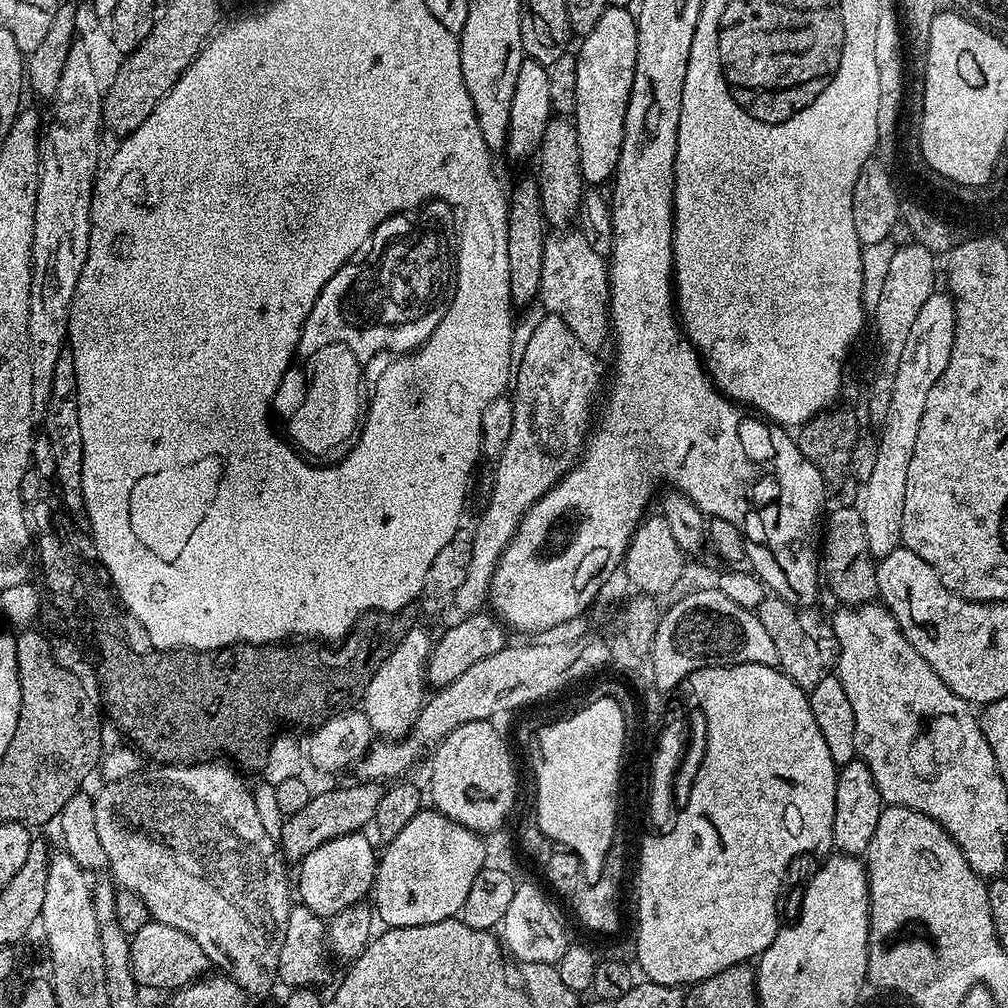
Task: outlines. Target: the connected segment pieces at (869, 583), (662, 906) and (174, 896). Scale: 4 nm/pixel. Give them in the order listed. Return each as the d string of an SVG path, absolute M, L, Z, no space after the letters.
M856 506L836 508L826 516L822 528L822 580L844 606L866 604L877 599L876 565L867 545L866 529L863 518Z
M732 664L728 668L703 668L690 677L692 684L692 696L696 699L696 704L700 707L700 712L704 715L704 757L700 760L700 765L696 768L696 777L692 780L692 785L688 788L688 797L684 800L684 805L679 805L674 819L671 821L672 829L664 832L661 836L652 836L640 848L640 873L636 876L636 960L640 963L640 968L645 972L647 979L653 984L674 984L677 986L693 986L702 983L719 971L734 967L736 964L747 965L755 961L768 949L770 942L774 942L776 933L782 927L780 912L776 909L776 903L780 900L780 883L784 880L784 875L788 872L788 867L792 864L795 856L800 856L803 852L824 852L828 854L833 851L832 831L834 830L834 790L836 789L836 773L838 766L830 758L830 749L826 747L826 741L822 739L822 730L818 730L818 722L814 722L814 714L810 710L808 693L793 682L788 676L780 671L779 667L771 664Z
M205 762L187 766L160 766L149 776L143 771L135 772L130 778L111 781L107 785L108 793L104 801L99 801L94 810L94 818L98 822L98 839L102 842L102 850L106 850L108 868L112 872L111 879L121 889L133 891L148 907L148 915L157 924L174 926L174 930L182 930L182 934L190 934L198 946L206 954L209 965L216 964L223 975L228 976L250 998L264 996L277 983L278 954L282 954L282 938L286 938L286 918L292 909L293 901L288 900L288 872L284 869L285 857L282 855L277 841L268 833L264 820L260 817L260 808L252 797L250 789L244 785L245 777L235 767L224 762Z

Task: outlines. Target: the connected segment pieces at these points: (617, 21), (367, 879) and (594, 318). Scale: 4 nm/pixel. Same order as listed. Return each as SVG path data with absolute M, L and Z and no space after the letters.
M610 6L602 14L602 18L598 18L598 26L594 26L594 30L583 36L579 43L580 52L575 53L578 98L574 113L574 123L578 130L578 158L582 162L582 178L585 185L603 186L602 184L607 185L615 177L618 158L622 154L626 110L630 102L630 90L634 86L638 58L636 17L628 8Z
M351 832L338 838L330 838L330 842L322 842L318 850L310 850L303 860L299 861L300 868L300 896L299 903L304 904L313 914L321 918L337 916L354 904L359 904L365 899L364 895L373 891L376 882L376 865L378 863L377 849L372 849L372 844L367 840L364 832Z
M556 230L545 235L542 250L542 282L540 283L539 303L544 303L544 312L562 318L566 326L590 350L609 347L610 317L608 314L608 260L592 250L580 230Z

